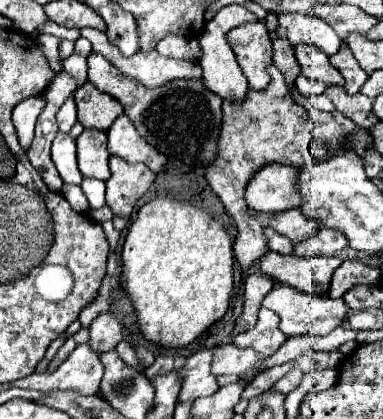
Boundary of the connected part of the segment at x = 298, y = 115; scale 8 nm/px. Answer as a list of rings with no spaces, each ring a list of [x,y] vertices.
[[[272,63],[268,67],[272,73],[272,81],[266,89],[254,91],[248,89],[242,101],[226,99],[222,103],[222,127],[218,137],[218,159],[214,159],[206,167],[206,181],[212,187],[212,191],[220,197],[226,211],[232,215],[238,227],[236,241],[232,245],[234,257],[242,267],[242,273],[248,271],[248,267],[266,255],[266,241],[262,235],[262,225],[248,215],[248,207],[244,203],[244,189],[254,171],[258,171],[266,163],[282,163],[292,167],[302,167],[304,157],[300,157],[298,147],[304,145],[304,123],[308,121],[308,111],[302,105],[296,105],[288,93],[288,87],[284,83],[282,73]]]

